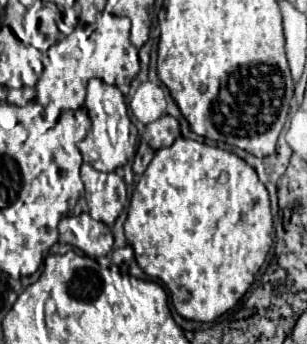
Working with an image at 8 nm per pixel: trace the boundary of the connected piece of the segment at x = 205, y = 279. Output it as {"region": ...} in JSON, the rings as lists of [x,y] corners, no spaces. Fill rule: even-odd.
{"region":[[[179,138],[175,140],[173,146],[157,150],[151,164],[147,166],[147,172],[143,172],[143,176],[139,178],[135,190],[133,190],[133,198],[131,198],[131,206],[127,212],[127,220],[125,220],[125,236],[127,242],[133,246],[135,250],[135,258],[137,264],[143,268],[145,274],[149,274],[151,278],[159,278],[169,294],[171,294],[171,302],[175,306],[175,310],[187,318],[201,323],[212,323],[219,319],[222,315],[231,310],[239,298],[249,290],[249,286],[255,280],[255,274],[259,272],[261,264],[265,262],[265,256],[273,244],[273,217],[270,207],[270,198],[267,194],[267,188],[259,182],[257,172],[245,162],[241,160],[237,154],[221,149],[216,145],[206,143],[204,141],[187,140],[187,138]]]}

